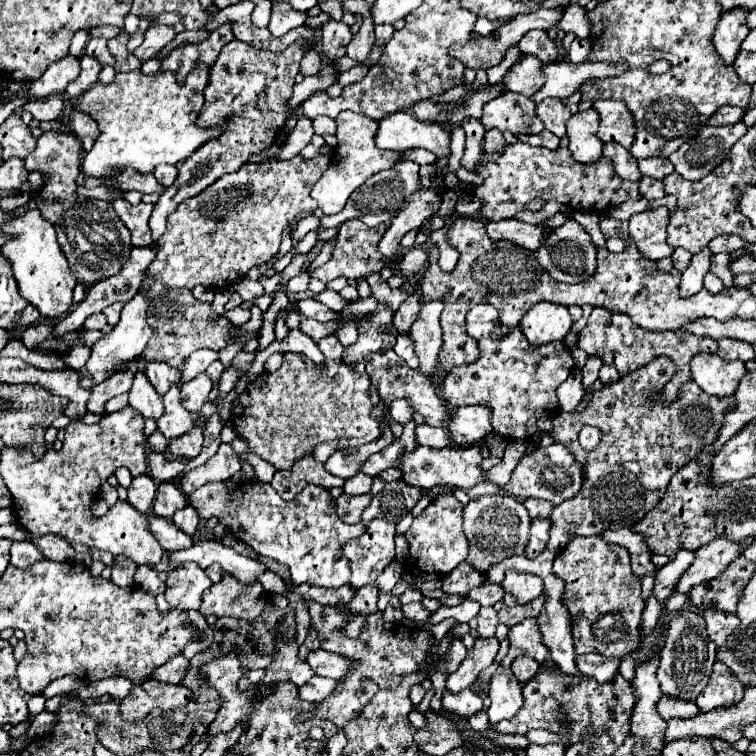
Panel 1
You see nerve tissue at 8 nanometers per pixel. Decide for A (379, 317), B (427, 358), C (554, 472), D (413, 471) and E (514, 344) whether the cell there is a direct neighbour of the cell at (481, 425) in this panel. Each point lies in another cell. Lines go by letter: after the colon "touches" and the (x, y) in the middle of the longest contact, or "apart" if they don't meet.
A: touches (449, 417)
B: apart
C: apart
D: touches (464, 446)
E: touches (480, 405)

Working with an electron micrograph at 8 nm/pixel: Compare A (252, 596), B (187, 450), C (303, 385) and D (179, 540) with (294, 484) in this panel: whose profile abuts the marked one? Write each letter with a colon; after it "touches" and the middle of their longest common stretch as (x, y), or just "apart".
A: apart
B: apart
C: touches (294, 463)
D: apart

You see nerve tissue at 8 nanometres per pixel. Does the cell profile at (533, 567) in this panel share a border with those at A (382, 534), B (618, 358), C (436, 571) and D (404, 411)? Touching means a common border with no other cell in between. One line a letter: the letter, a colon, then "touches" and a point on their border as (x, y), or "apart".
A: apart
B: touches (650, 361)
C: apart
D: apart

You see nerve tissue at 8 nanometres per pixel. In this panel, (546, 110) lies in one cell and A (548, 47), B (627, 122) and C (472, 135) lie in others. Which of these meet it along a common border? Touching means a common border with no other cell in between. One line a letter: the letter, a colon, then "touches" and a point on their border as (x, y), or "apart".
A: apart
B: apart
C: apart

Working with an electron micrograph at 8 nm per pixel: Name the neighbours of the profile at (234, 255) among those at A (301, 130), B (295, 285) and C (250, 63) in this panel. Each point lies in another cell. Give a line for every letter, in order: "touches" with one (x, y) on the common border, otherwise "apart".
A: touches (287, 159)
B: apart
C: touches (194, 195)

